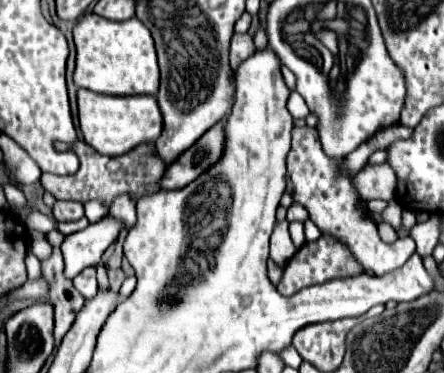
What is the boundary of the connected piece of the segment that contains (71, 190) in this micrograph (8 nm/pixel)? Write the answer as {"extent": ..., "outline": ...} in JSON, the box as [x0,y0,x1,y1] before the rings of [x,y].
{"extent":[41,140,165,206],"outline":[[[77,140],[75,144],[56,142],[55,148],[58,151],[68,149],[75,150],[75,154],[81,160],[81,166],[75,174],[71,176],[53,176],[53,174],[43,174],[41,184],[47,192],[51,192],[57,200],[73,200],[73,202],[89,202],[89,200],[99,200],[105,206],[111,206],[113,200],[121,194],[129,194],[133,200],[139,200],[143,196],[151,196],[159,192],[159,180],[165,172],[165,164],[157,156],[155,144],[141,144],[133,148],[127,154],[121,156],[101,156],[97,150],[93,150],[89,144],[83,140]]]}

